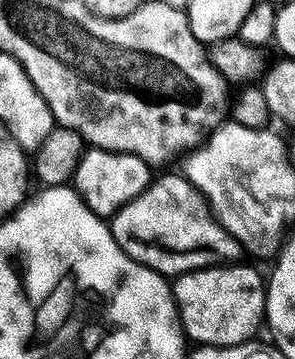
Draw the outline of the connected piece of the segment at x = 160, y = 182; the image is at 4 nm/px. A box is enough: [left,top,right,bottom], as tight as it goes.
[109,174,245,277]

